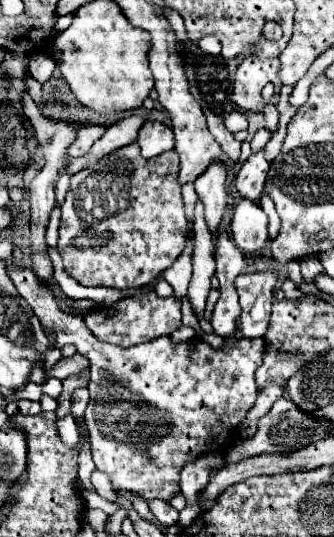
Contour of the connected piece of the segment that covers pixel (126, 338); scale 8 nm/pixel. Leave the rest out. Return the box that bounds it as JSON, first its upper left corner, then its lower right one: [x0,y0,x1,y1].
[84,290,184,348]

